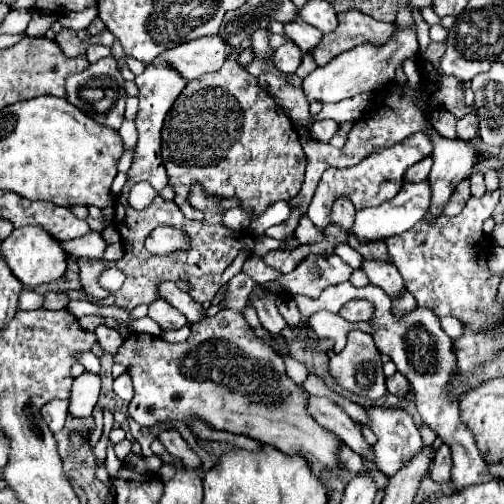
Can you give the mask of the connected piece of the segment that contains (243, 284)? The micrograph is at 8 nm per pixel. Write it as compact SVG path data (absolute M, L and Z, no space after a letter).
M237 273L229 283L227 283L227 293L221 299L221 307L223 309L233 309L243 313L247 303L249 303L249 293L253 289L255 281L251 277L247 277L245 273Z

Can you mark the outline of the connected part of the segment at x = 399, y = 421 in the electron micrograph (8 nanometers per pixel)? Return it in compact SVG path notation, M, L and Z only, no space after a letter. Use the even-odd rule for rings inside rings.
M365 407L367 417L369 417L369 427L377 435L377 443L373 445L373 455L375 455L375 465L379 471L383 471L387 477L395 475L395 471L407 463L417 451L421 451L423 441L421 435L413 423L413 417L403 409L403 407Z

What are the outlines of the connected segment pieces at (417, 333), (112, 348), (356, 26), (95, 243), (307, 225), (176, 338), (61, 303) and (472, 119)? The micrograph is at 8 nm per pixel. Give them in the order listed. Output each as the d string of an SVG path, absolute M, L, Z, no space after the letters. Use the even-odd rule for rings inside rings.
M349 281L327 287L319 299L309 299L309 297L297 295L295 303L297 303L301 315L305 319L309 319L313 313L317 313L321 309L339 313L339 309L351 299L367 299L373 303L375 311L373 311L373 319L369 321L369 325L375 329L373 331L375 345L381 353L389 355L393 359L393 363L397 365L397 371L409 379L413 393L415 393L415 403L417 403L419 415L443 439L443 443L447 443L451 447L451 453L453 453L451 481L455 483L457 491L461 491L469 485L475 485L475 483L491 481L493 475L487 471L487 463L479 457L481 453L475 445L473 433L469 433L469 427L461 421L461 411L459 411L461 401L451 397L453 395L451 381L457 375L457 355L453 355L453 339L441 329L437 315L425 307L415 307L413 311L397 317L391 309L391 299L385 297L385 293L381 293L381 289L377 289L375 285L357 289Z
M99 325L99 327L95 329L95 333L97 333L97 341L99 341L99 345L103 347L103 351L115 355L117 349L121 347L121 343L123 343L121 333L119 333L117 329L109 329L109 327L105 327L105 325Z
M345 11L339 13L339 25L335 31L327 33L317 49L313 49L313 57L317 65L327 65L339 53L357 47L361 43L383 43L393 31L391 23L375 21L371 15L361 11ZM323 43L327 43L327 57L323 57Z
M95 231L73 241L65 241L61 245L71 257L89 257L89 259L103 259L103 253L107 249L107 243Z
M303 217L295 229L295 239L299 245L309 245L309 243L317 243L321 241L323 237L323 231L317 229L307 217Z
M189 323L183 325L181 329L173 329L173 331L163 331L161 337L169 343L179 343L179 341L185 341L189 337Z
M45 293L45 303L43 303L43 307L57 311L57 309L65 309L67 303L69 303L69 299L67 299L63 293Z
M469 113L457 121L457 135L463 141L473 139L477 135L477 129L479 129L479 117L475 113Z

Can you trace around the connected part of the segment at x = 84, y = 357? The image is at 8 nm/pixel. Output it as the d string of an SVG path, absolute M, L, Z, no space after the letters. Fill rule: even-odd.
M85 351L85 353L77 355L77 363L81 363L91 373L99 373L99 359L91 351Z

